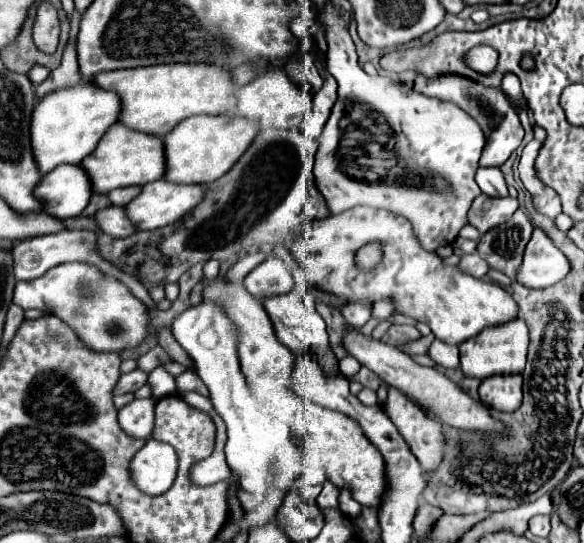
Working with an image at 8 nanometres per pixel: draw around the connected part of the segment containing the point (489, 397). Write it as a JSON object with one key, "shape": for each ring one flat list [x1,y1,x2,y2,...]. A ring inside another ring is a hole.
{"shape":[[495,375,479,385,479,397,487,409,511,413,521,405,521,375]]}

